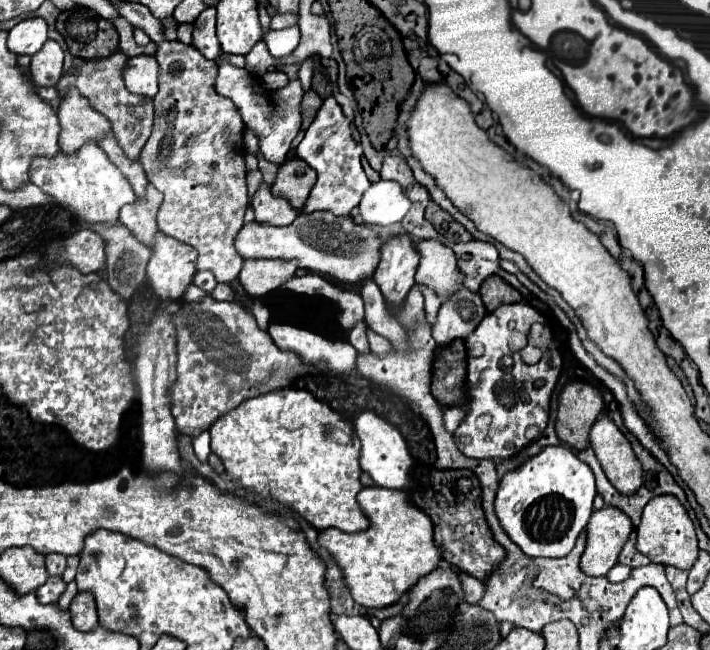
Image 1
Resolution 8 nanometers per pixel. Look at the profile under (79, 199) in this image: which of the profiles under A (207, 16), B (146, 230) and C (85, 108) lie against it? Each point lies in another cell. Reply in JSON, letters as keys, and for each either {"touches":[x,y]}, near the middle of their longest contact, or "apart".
{"A":"apart","B":{"touches":[123,205]},"C":{"touches":[79,147]}}

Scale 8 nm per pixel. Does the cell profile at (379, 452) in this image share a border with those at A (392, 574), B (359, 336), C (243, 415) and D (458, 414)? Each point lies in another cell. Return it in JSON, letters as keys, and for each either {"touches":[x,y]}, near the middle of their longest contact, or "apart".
{"A":{"touches":[390,488]},"B":"apart","C":{"touches":[360,444]},"D":"apart"}

